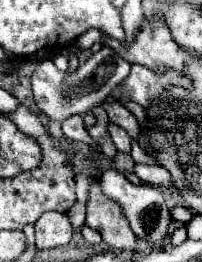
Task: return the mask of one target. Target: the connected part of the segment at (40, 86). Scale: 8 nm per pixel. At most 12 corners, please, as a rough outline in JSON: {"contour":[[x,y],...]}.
{"contour":[[106,46],[74,72],[42,60],[36,106],[56,122],[86,114],[128,76]]}

